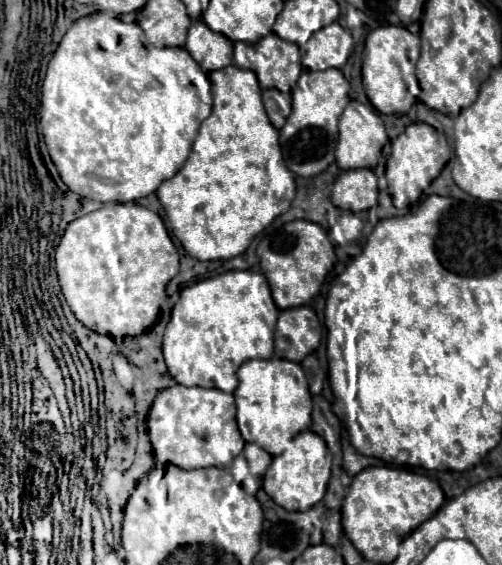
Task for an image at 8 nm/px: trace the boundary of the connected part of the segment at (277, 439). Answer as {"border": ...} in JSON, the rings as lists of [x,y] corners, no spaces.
{"border":[[[252,359],[238,369],[240,385],[234,391],[238,407],[238,427],[246,441],[260,445],[270,455],[280,453],[280,443],[290,441],[310,427],[312,397],[302,367],[286,359]]]}

